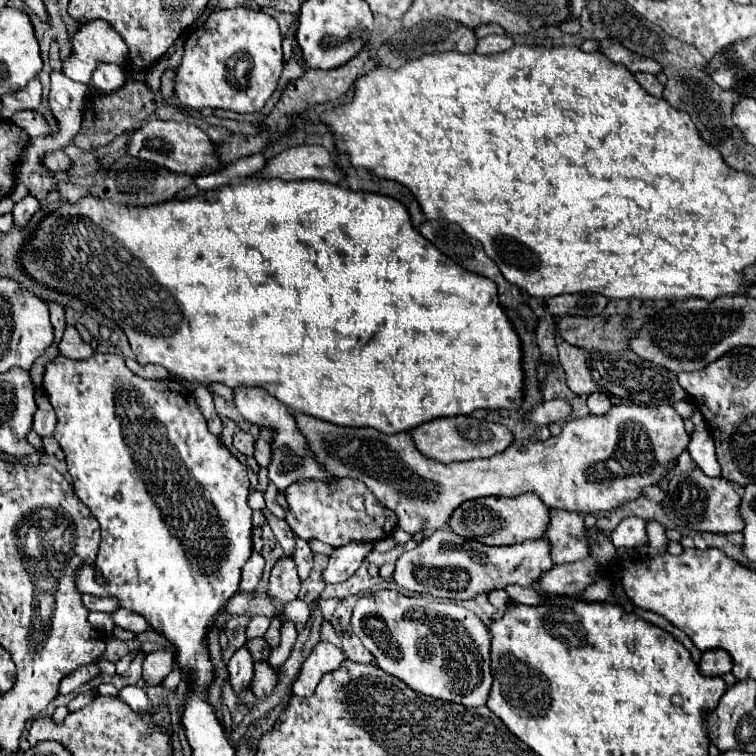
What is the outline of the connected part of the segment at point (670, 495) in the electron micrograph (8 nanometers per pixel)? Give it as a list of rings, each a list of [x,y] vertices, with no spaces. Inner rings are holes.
[[[695,469],[687,475],[673,473],[667,483],[667,499],[661,503],[669,519],[677,527],[691,531],[711,531],[711,533],[741,533],[745,529],[743,517],[739,513],[741,493],[727,479],[711,479],[701,469]]]

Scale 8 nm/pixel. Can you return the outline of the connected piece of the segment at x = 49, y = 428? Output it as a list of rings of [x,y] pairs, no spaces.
[[[43,387],[35,389],[35,403],[37,403],[37,411],[33,415],[33,429],[39,433],[39,437],[49,437],[53,435],[55,429],[55,411],[43,391]]]

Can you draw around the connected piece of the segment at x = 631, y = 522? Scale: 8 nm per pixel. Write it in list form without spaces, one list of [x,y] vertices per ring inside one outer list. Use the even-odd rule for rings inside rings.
[[[627,517],[623,519],[615,531],[611,533],[611,541],[617,549],[621,547],[639,547],[647,541],[647,533],[645,533],[645,521],[639,517]]]

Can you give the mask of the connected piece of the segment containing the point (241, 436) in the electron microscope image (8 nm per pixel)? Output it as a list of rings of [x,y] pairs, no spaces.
[[[239,431],[239,433],[235,433],[235,437],[233,437],[233,447],[235,447],[239,453],[251,457],[253,451],[255,451],[255,439],[253,439],[249,433]]]

